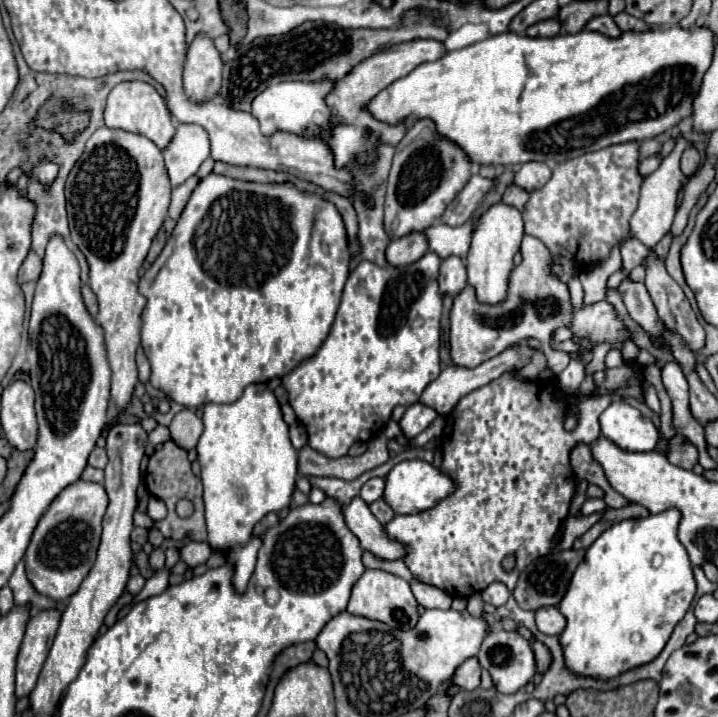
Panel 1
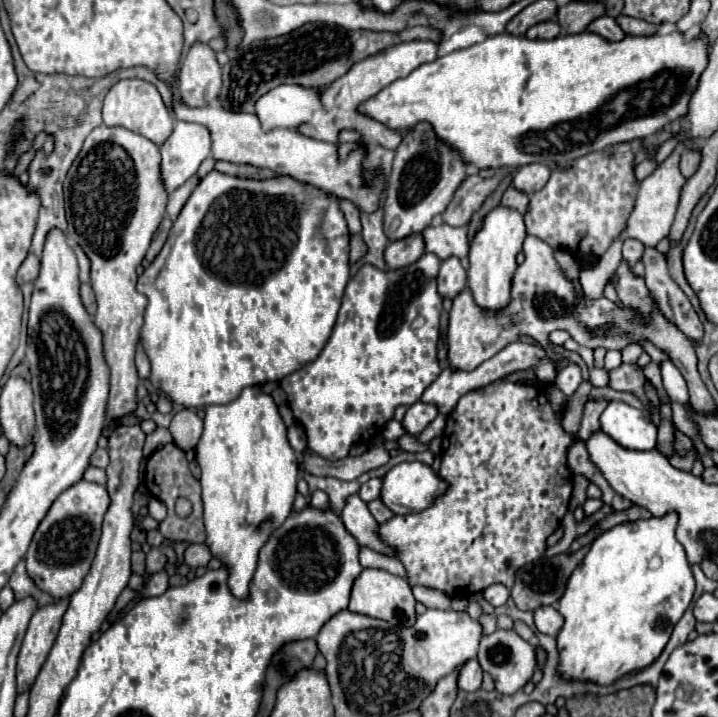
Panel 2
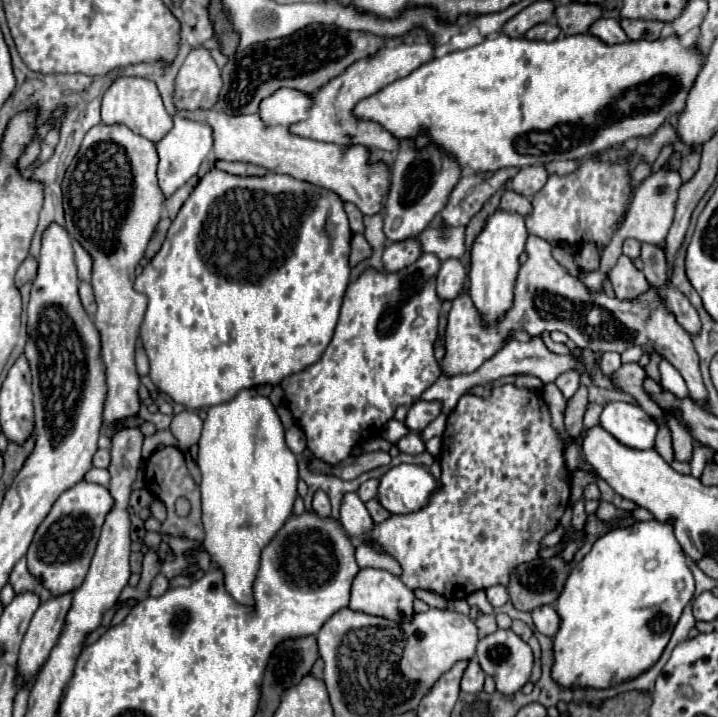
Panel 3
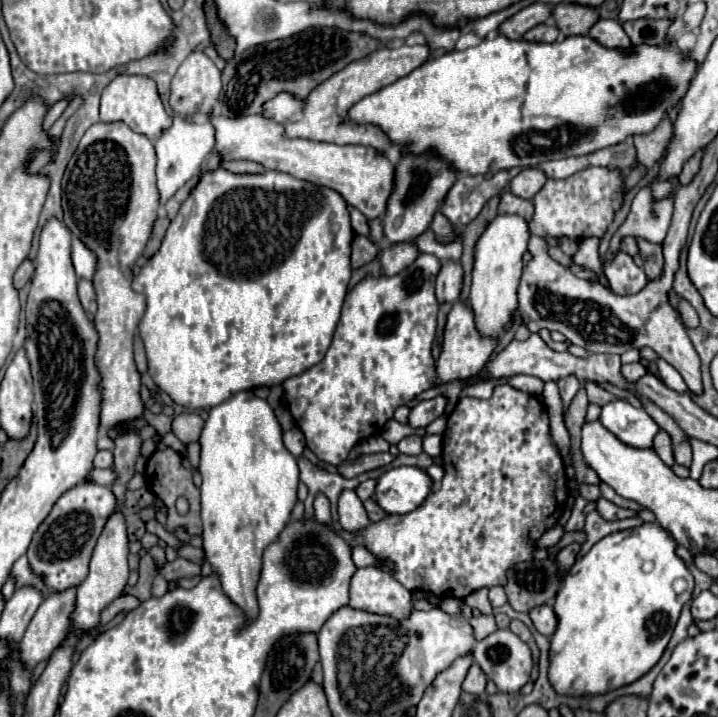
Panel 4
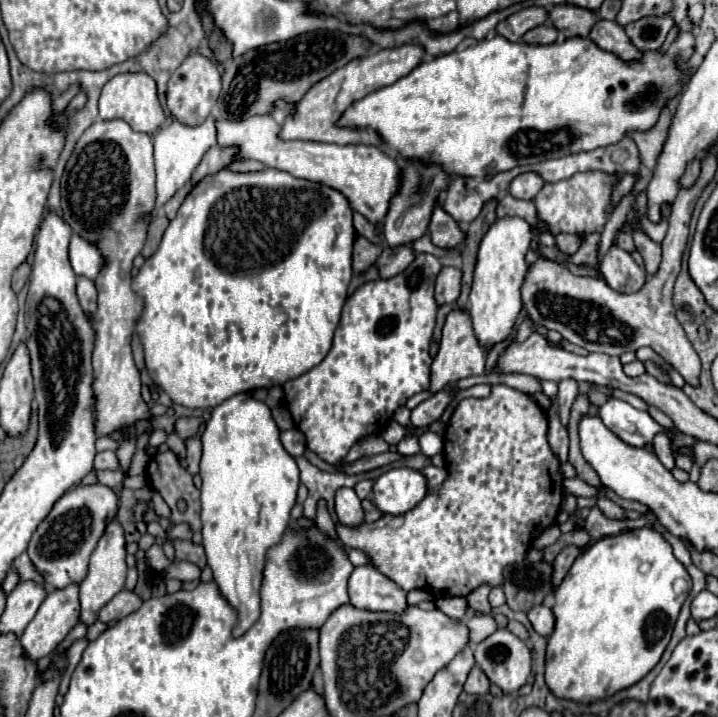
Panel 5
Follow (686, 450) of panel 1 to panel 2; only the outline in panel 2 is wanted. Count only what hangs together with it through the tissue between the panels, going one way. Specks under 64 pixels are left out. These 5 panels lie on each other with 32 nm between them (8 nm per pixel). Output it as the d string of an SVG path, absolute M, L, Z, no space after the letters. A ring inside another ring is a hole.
M694 450L688 456L684 456L684 458L680 458L678 454L672 454L672 458L670 458L670 464L674 468L682 470L682 472L690 472L692 470L692 462L694 462Z

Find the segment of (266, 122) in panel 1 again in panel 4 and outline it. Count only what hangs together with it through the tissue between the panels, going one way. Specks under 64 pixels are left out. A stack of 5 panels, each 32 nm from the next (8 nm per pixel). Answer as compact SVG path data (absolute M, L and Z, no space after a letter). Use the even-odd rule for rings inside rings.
M282 92L280 96L276 96L274 100L270 100L264 106L264 116L272 118L280 124L288 122L288 120L298 120L302 112L302 100L296 100L294 96Z

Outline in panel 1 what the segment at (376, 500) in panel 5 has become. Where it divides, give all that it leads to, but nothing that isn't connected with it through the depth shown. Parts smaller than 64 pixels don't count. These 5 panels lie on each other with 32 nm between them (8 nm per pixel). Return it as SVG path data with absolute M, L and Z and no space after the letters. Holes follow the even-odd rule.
M404 460L388 472L384 486L384 500L396 514L416 514L432 508L438 500L442 500L450 492L452 492L452 480L448 480L448 476L444 476L438 468L422 460Z

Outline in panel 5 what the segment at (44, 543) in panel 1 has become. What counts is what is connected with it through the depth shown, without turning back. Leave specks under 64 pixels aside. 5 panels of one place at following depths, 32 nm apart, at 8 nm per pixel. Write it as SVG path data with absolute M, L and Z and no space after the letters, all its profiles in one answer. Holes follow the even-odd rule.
M92 484L74 486L72 490L68 490L54 504L50 514L40 522L28 544L28 556L34 562L36 570L44 576L44 582L54 588L66 588L72 582L82 582L88 574L88 560L116 512L118 496L108 486Z

